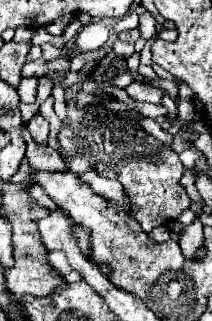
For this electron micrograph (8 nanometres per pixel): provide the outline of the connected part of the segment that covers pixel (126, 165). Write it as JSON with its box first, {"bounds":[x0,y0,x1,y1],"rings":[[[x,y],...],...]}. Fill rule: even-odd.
{"bounds":[56,98,190,232],"rings":[[[70,98],[66,102],[66,108],[68,116],[62,122],[62,128],[56,138],[60,142],[58,152],[66,160],[68,170],[74,174],[82,174],[94,168],[100,176],[118,180],[130,200],[128,214],[134,216],[134,220],[138,220],[142,232],[150,232],[156,226],[176,220],[182,214],[182,210],[190,206],[186,190],[178,184],[180,176],[184,174],[184,166],[170,146],[146,132],[138,139],[138,136],[134,136],[134,126],[126,124],[126,120],[118,116],[86,112],[84,108],[76,106],[76,98]]]}

